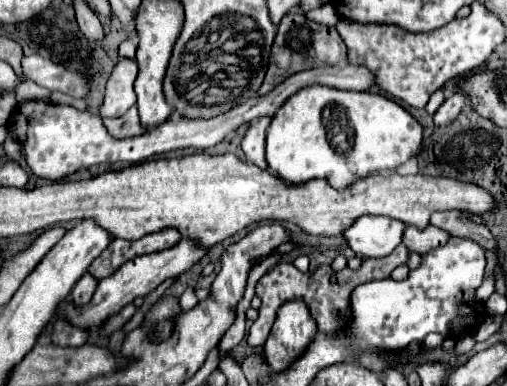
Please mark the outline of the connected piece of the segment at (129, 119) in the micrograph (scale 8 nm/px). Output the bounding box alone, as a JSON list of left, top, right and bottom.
[103,106,145,138]

